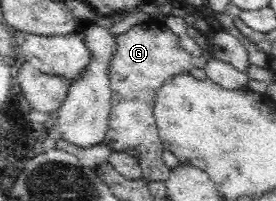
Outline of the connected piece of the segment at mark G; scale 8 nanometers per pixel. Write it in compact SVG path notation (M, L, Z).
M152 18L131 27L127 32L116 36L117 51L109 64L112 104L107 133L99 144L109 146L111 151L125 152L133 148L142 177L147 182L165 181L171 167L164 160L164 145L154 118L154 101L159 88L176 75L189 75L193 69L204 69L212 58L209 42L199 38L199 32L189 32L201 48L199 56L193 56L179 43L179 38L165 26L163 21Z

